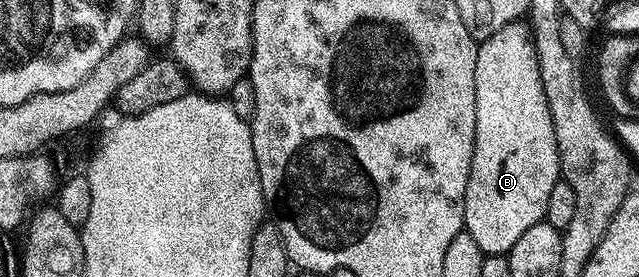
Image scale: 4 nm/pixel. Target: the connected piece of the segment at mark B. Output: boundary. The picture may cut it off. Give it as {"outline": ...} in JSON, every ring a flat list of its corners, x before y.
{"outline":[[515,22,504,25,497,33,494,33,492,37,483,41,477,47,474,82,476,83,476,141,474,142,472,165,470,166,470,178,466,182,466,194,464,195,464,231,470,234,470,238,474,238,474,242,478,242,478,246,485,254,503,256,512,249,514,242,518,242,518,238,522,238,522,234,526,234,526,230,530,230,530,226,539,224,544,220,550,190,554,190,556,183,562,179,560,175,560,155,554,134,554,122,550,118,550,106,546,102,546,94,542,88,542,74,536,57,536,47,527,23]]}

